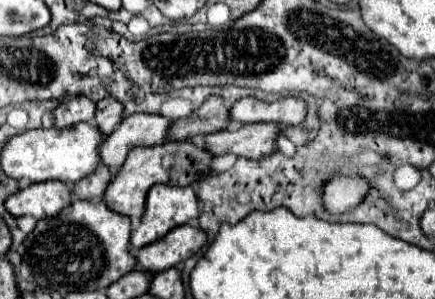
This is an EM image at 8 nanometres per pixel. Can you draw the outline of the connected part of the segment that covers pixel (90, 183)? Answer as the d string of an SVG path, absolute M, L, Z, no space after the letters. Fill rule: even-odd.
M105 164L97 166L97 170L93 174L89 174L89 178L81 178L81 182L73 184L73 196L79 200L101 200L103 192L107 188L111 180L111 172Z

